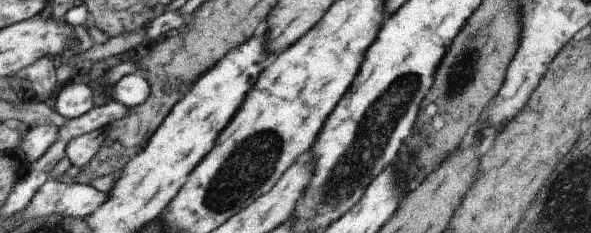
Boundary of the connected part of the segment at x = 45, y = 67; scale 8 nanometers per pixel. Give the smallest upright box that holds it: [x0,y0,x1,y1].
[26,55,61,103]

